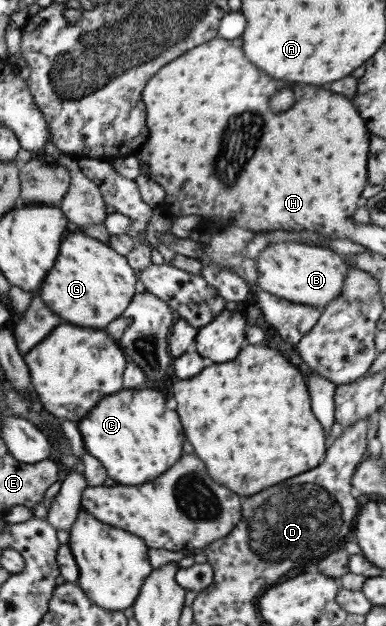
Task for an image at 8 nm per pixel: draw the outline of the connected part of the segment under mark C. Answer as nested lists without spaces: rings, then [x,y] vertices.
[[[154,388],[122,389],[100,400],[86,418],[76,422],[83,448],[94,456],[118,485],[134,486],[156,478],[182,454],[182,426]]]

